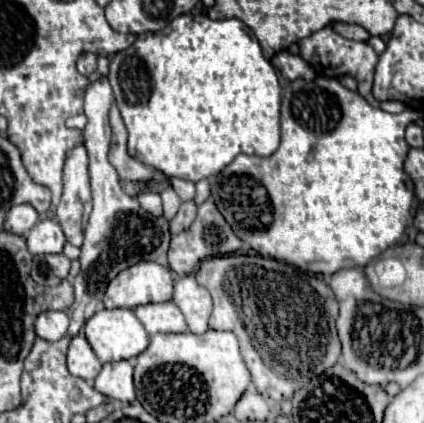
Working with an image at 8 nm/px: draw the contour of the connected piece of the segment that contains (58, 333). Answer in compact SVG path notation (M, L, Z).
M44 311L36 317L34 331L44 341L58 341L68 329L68 317L64 311Z

